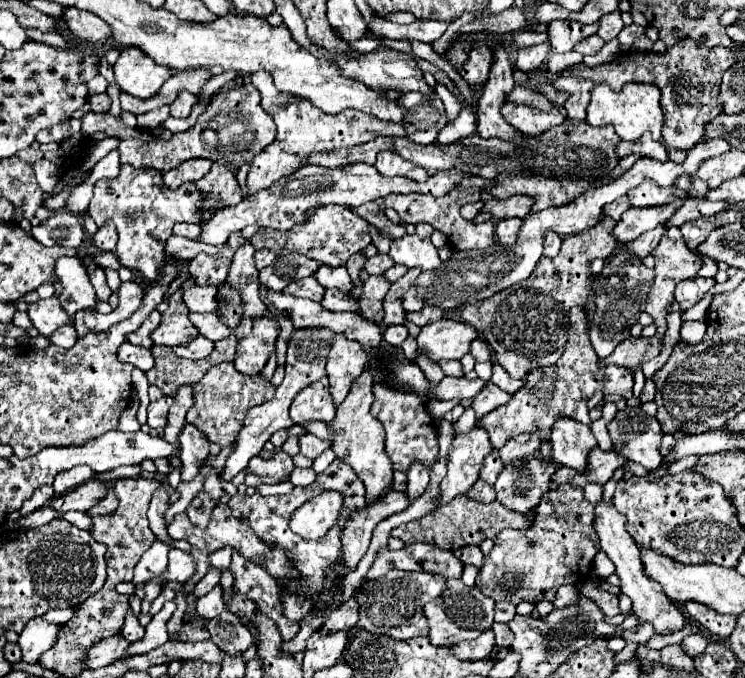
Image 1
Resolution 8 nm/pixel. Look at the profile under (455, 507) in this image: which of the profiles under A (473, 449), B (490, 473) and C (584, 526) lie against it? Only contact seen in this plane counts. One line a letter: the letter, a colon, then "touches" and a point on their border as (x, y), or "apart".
A: touches (451, 501)
B: apart
C: touches (515, 528)

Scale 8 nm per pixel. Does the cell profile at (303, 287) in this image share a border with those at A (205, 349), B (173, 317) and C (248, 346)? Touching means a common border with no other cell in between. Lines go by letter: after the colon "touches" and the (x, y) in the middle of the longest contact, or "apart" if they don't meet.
A: apart
B: apart
C: apart

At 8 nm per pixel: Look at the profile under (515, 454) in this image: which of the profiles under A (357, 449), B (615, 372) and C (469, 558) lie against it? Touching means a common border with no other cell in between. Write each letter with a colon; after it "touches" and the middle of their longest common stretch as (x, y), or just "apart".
A: apart
B: touches (522, 434)
C: apart

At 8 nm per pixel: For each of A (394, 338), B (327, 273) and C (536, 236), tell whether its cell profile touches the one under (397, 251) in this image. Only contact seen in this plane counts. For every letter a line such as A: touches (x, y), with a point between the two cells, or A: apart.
A: apart
B: apart
C: touches (432, 270)

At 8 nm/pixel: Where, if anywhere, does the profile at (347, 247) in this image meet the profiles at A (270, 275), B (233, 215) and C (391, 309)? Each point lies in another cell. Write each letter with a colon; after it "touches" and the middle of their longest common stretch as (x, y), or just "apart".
A: touches (301, 253)
B: touches (306, 216)
C: apart

